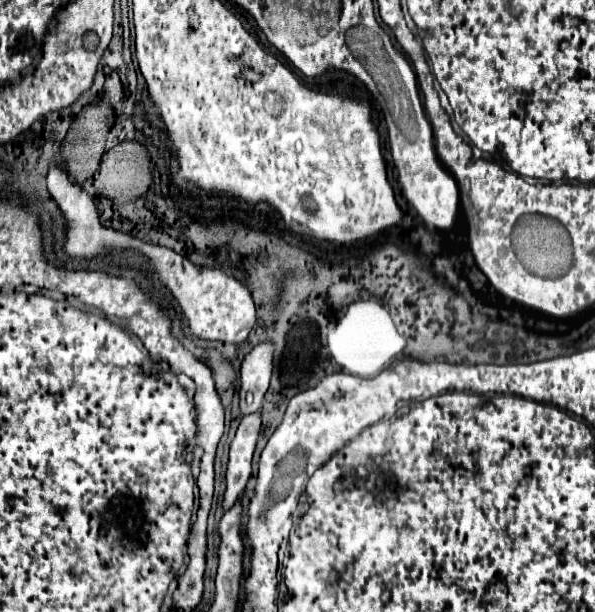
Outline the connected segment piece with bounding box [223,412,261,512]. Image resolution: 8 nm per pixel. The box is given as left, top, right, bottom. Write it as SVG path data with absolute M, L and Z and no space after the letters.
M259 412L249 414L241 420L237 434L231 442L231 452L229 452L229 464L227 464L227 490L223 496L223 510L227 512L231 504L237 502L239 494L243 492L249 476L251 476L251 456L257 444L257 436L261 430L261 418Z

